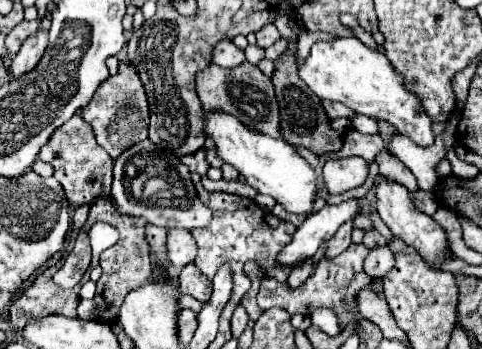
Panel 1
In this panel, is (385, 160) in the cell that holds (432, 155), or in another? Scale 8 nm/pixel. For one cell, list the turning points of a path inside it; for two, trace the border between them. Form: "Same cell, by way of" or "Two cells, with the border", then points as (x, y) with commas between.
Two cells, with the border (385, 148), (411, 170), (417, 179), (420, 189)

